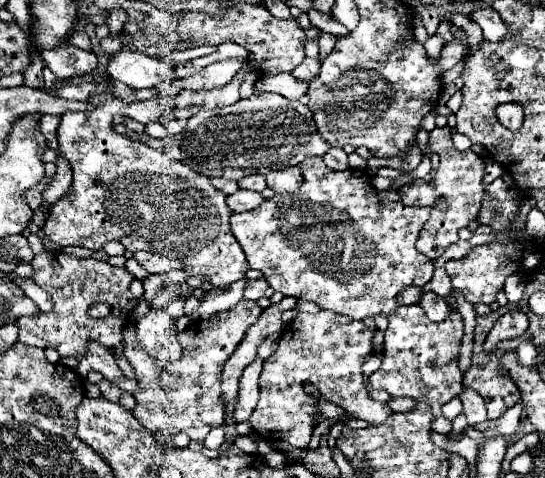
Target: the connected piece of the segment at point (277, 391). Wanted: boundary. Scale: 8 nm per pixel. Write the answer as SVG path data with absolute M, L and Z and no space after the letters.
M328 311L316 315L298 313L298 317L284 327L278 349L264 361L260 399L250 417L252 429L266 441L288 441L294 447L306 447L316 423L322 419L320 403L314 395L306 393L306 385L316 387L324 401L344 407L348 415L364 419L370 425L388 421L392 415L390 405L374 401L362 379L362 365L372 355L372 337L374 331L368 329L364 321L352 321Z

